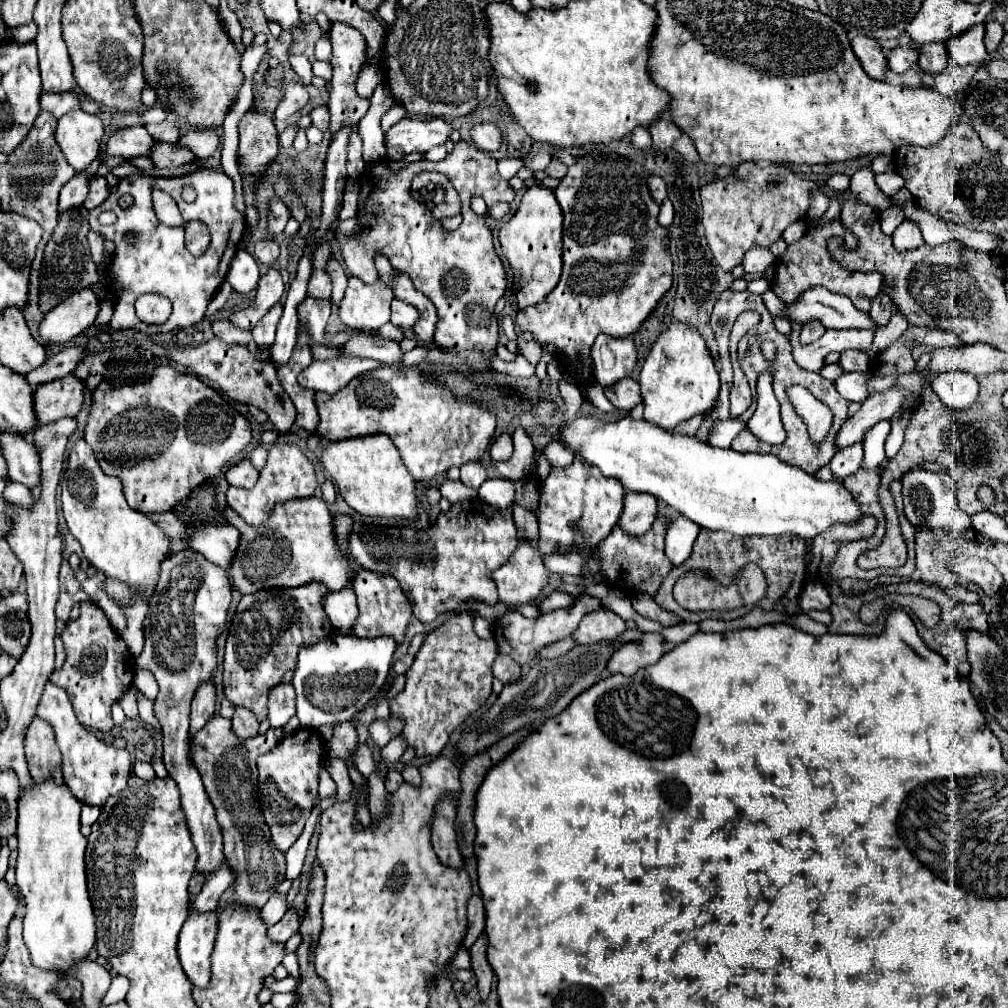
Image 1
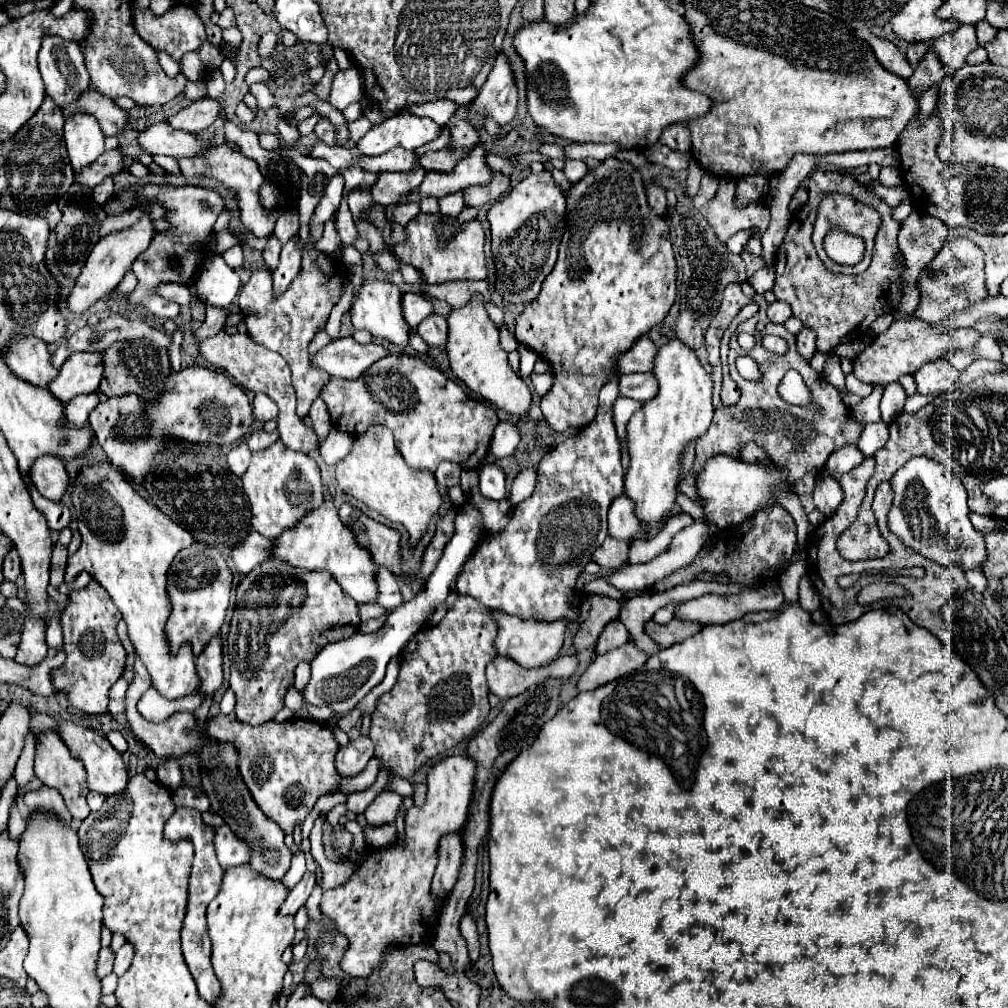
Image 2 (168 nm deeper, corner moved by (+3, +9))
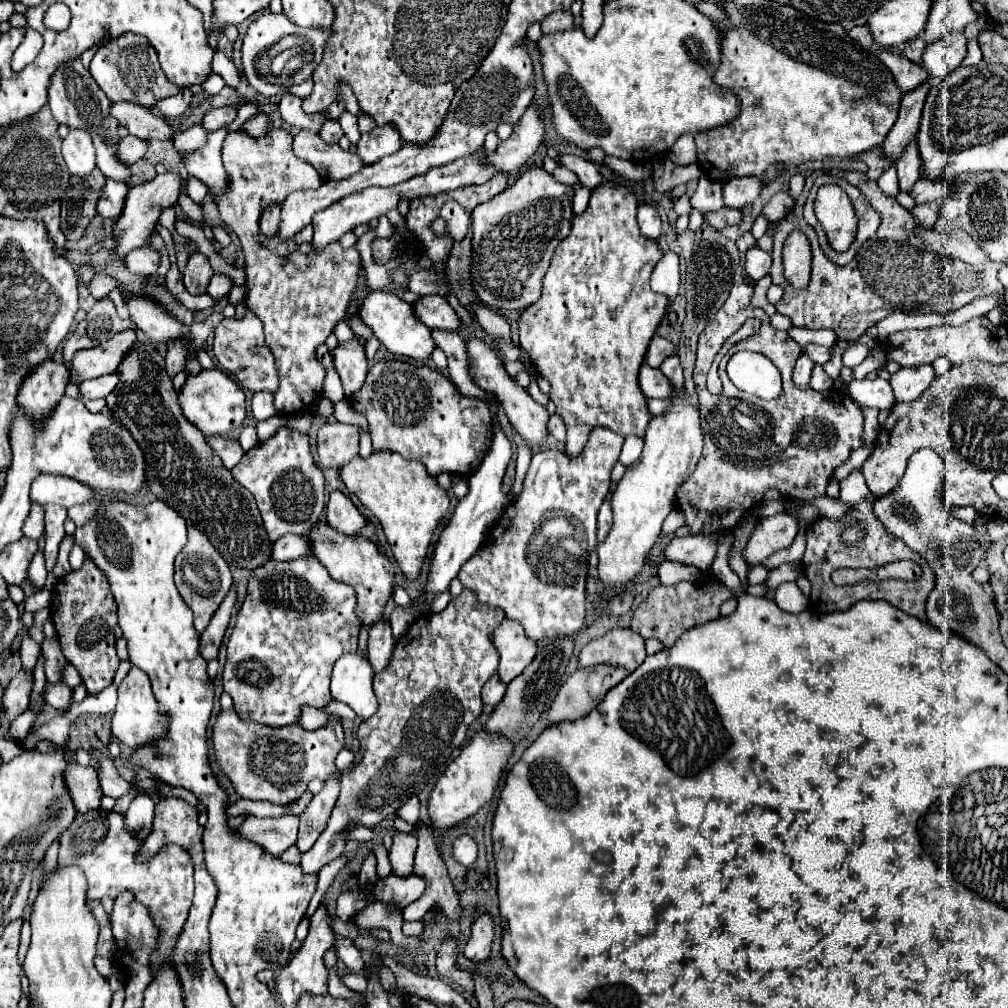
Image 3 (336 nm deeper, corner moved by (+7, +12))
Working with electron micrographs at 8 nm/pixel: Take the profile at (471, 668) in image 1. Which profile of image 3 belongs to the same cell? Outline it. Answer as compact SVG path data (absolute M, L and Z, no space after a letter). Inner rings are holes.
M463 589L457 599L449 601L445 611L415 619L407 633L397 639L399 643L393 649L389 665L373 679L379 709L375 717L365 719L357 729L357 737L365 749L365 755L351 773L341 777L341 795L331 811L325 831L319 835L315 845L301 855L301 869L305 875L317 875L323 865L341 855L345 847L347 825L357 823L359 819L371 819L371 827L375 827L379 821L391 817L411 795L417 795L427 785L427 781L451 759L453 751L465 741L467 729L483 713L481 687L497 671L499 665L499 653L489 635L497 625L501 625L503 619L505 613L501 613L501 609L479 603L471 591Z

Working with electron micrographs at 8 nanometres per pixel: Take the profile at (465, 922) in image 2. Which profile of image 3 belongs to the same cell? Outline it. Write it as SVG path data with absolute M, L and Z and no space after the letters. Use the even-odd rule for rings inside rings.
M425 823L417 825L417 839L419 839L419 847L417 847L417 853L415 853L415 873L423 875L427 879L427 893L423 893L421 899L417 899L415 903L411 903L411 905L407 905L403 909L403 919L405 921L421 921L423 915L427 913L427 909L437 903L451 921L457 921L461 917L461 911L463 911L461 905L459 905L459 893L455 891L455 887L453 887L453 883L451 883L451 879L447 875L447 867L445 867L443 859L439 857L437 845L433 841L433 835L431 835L431 831L429 831L429 827Z

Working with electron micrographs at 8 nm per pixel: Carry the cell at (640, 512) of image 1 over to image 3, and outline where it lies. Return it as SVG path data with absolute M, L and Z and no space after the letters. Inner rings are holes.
M605 499L599 509L599 521L597 521L597 539L605 541L609 529L613 525L613 511L611 511L611 499Z

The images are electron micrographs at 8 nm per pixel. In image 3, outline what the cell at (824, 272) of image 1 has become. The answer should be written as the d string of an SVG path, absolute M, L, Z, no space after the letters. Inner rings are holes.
M855 173L855 185L861 189L861 193L867 195L869 203L879 211L881 215L881 227L877 229L877 233L869 239L869 243L863 245L863 273L859 269L859 261L853 259L849 265L845 267L837 267L837 265L829 265L829 261L825 259L825 265L817 265L817 257L815 257L815 235L813 229L807 225L807 221L803 219L803 205L805 205L805 193L803 197L797 201L795 209L783 217L781 221L777 221L775 225L775 237L773 237L773 265L771 265L771 279L773 283L781 285L785 295L783 299L775 305L779 313L787 315L791 319L793 325L797 327L809 327L809 329L831 329L837 333L837 339L841 341L855 341L859 339L869 327L873 327L875 323L879 323L881 319L885 319L887 315L895 313L895 311L903 311L903 313L949 313L955 309L965 307L967 303L971 303L975 297L983 297L989 293L995 293L1001 289L1001 283L997 279L997 273L1001 269L1001 263L991 261L987 257L987 253L979 247L979 243L975 243L963 229L953 229L953 231L945 231L945 233L937 233L935 229L919 229L913 219L911 213L901 207L895 199L887 197L875 181L869 181L867 177ZM801 229L807 237L812 251L812 271L811 279L805 289L793 289L789 285L789 281L785 281L785 273L783 273L783 265L781 265L781 245L785 241L785 237L795 231Z

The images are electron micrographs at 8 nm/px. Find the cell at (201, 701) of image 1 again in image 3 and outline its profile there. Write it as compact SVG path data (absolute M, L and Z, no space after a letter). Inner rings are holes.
M231 587L229 595L223 599L223 603L219 605L219 609L211 617L207 629L201 633L199 651L201 651L201 655L203 655L205 661L215 659L217 653L219 653L221 641L223 641L223 635L225 635L225 629L227 629L229 619L231 619L231 611L235 607L235 599L237 599L237 593L235 593L235 587Z

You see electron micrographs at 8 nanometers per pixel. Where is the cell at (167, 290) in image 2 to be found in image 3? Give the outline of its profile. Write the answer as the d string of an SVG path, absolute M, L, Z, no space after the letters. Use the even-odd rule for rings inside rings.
M97 273L97 275L93 277L93 281L91 281L89 291L91 291L91 295L93 295L95 299L103 299L109 291L121 289L121 287L123 287L123 283L119 283L117 279L113 279L113 277L105 275L105 273Z

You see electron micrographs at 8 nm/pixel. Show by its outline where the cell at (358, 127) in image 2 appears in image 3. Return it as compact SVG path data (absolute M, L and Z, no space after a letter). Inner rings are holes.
M327 119L327 121L323 123L323 127L321 127L319 135L321 135L321 139L323 139L323 141L337 143L337 141L343 137L343 129L341 129L341 125L339 125L337 121L331 121L331 119Z

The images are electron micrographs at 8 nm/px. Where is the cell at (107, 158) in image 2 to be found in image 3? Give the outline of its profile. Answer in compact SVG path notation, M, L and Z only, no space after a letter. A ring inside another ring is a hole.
M127 135L119 141L119 153L117 153L117 159L123 163L123 165L133 165L135 161L139 161L143 155L145 155L145 141L143 139L137 139L133 135Z

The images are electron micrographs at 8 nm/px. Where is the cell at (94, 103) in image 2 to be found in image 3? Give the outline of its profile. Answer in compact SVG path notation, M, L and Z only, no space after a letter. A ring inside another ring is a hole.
M111 103L109 113L113 113L121 127L139 139L171 139L171 127L161 117L155 117L147 107Z

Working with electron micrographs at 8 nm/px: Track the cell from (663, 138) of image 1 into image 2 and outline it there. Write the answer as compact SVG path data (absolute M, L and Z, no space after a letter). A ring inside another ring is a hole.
M673 124L673 126L665 128L665 132L661 134L661 142L665 146L669 146L671 150L677 150L683 154L691 152L691 134L685 124Z

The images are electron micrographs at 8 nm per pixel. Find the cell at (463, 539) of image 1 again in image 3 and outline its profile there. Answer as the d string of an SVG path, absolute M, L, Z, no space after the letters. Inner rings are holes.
M333 491L329 495L325 517L331 527L347 535L359 535L359 531L367 527L367 519L357 511L353 501L341 491Z

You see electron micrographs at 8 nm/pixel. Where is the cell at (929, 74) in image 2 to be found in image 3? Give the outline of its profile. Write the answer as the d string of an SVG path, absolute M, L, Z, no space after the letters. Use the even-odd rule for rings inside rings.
M929 77L929 81L925 81L925 85L919 85L917 89L903 95L899 117L883 143L885 153L893 161L897 161L901 157L905 145L917 135L917 125L921 119L921 111L923 111L923 103L925 103L929 87L931 87L931 77Z

